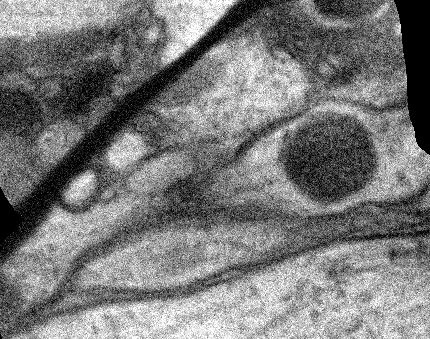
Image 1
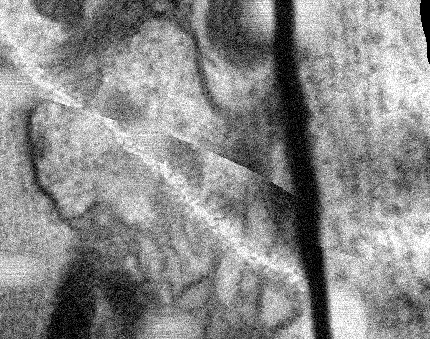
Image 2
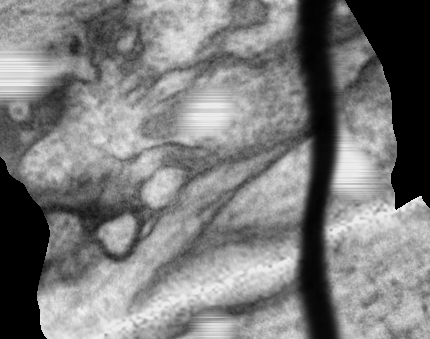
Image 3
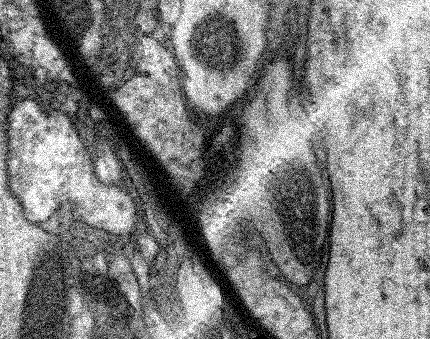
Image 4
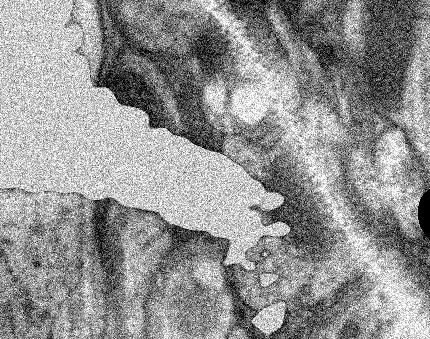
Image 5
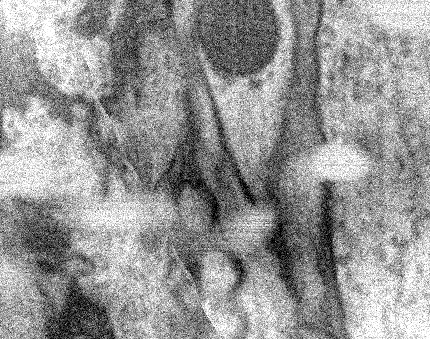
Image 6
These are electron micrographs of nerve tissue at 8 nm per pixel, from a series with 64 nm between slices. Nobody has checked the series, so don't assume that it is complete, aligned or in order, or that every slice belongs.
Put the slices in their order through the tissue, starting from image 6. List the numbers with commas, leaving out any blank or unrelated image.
6, 3, 1, 2, 4, 5

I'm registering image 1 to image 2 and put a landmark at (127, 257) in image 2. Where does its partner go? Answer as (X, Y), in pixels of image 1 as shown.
(129, 73)

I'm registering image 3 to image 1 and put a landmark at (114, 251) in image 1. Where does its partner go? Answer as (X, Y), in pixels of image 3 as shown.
(156, 288)

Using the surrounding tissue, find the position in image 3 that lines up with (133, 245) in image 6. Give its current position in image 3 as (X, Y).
(134, 116)

